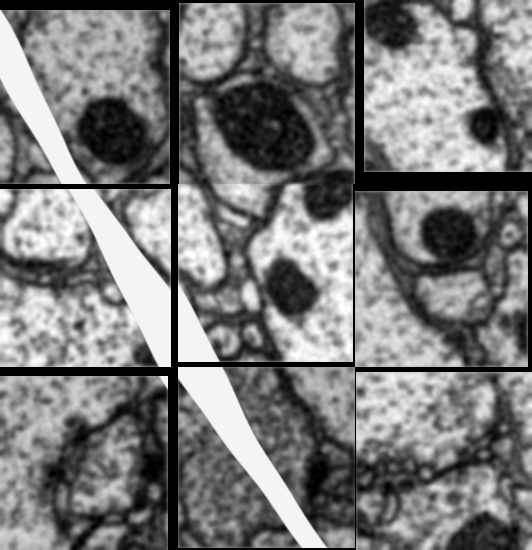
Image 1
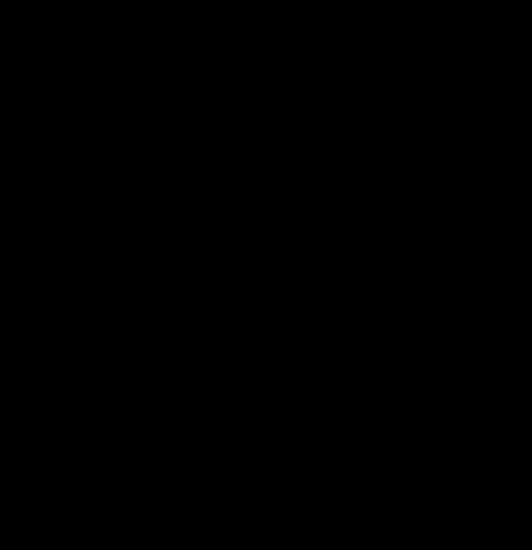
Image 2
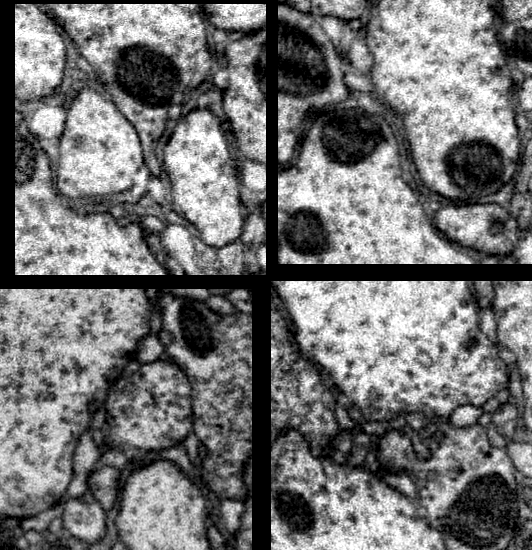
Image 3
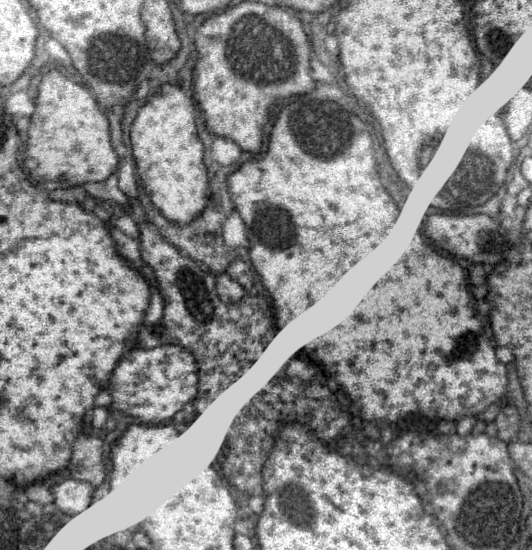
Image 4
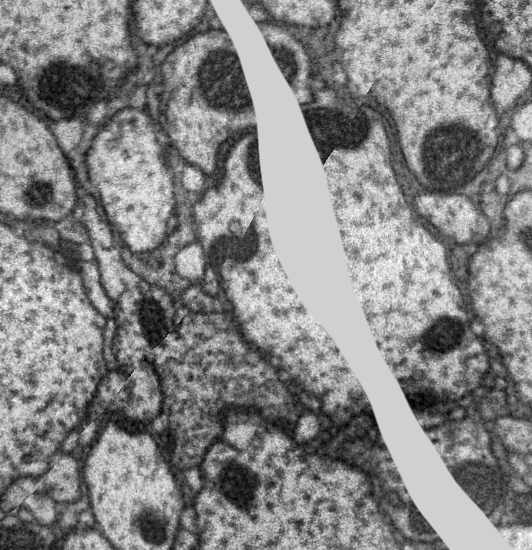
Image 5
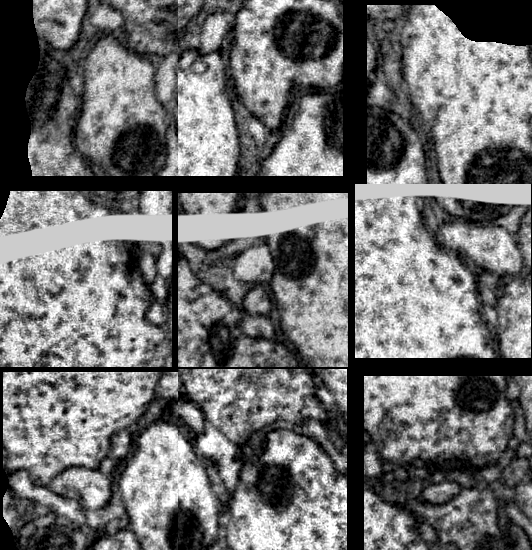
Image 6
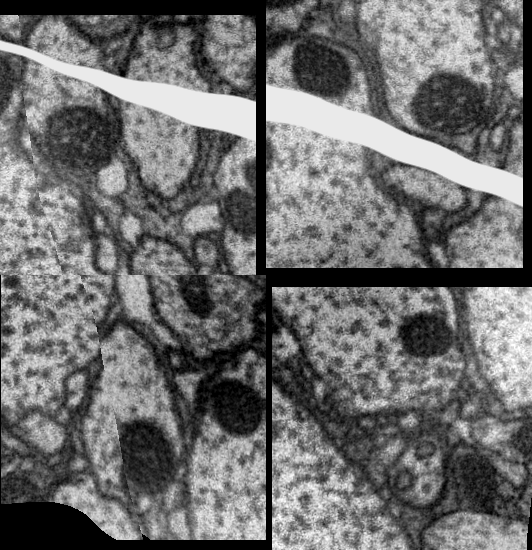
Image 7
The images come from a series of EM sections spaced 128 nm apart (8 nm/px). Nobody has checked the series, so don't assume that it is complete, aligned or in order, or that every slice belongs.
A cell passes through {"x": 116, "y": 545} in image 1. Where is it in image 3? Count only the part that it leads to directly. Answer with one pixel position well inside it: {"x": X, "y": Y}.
{"x": 103, "y": 484}

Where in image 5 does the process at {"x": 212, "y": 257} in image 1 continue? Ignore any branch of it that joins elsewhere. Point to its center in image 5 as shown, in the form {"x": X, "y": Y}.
{"x": 136, "y": 185}

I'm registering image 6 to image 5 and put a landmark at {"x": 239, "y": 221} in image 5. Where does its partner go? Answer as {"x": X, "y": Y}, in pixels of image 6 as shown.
{"x": 319, "y": 230}

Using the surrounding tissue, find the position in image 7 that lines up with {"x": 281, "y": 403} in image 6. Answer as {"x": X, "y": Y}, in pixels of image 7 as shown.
{"x": 252, "y": 337}

